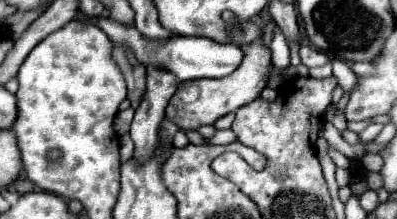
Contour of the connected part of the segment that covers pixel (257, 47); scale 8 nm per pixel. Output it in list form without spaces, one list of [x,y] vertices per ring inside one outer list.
[[[263,42],[249,44],[243,56],[243,62],[239,68],[229,74],[227,78],[199,78],[199,80],[189,80],[178,85],[173,98],[169,100],[167,106],[167,118],[179,126],[179,128],[199,128],[205,124],[213,124],[227,112],[235,112],[243,104],[249,104],[251,100],[259,98],[261,90],[269,84],[269,76],[273,72],[273,62],[271,62],[271,50]]]

